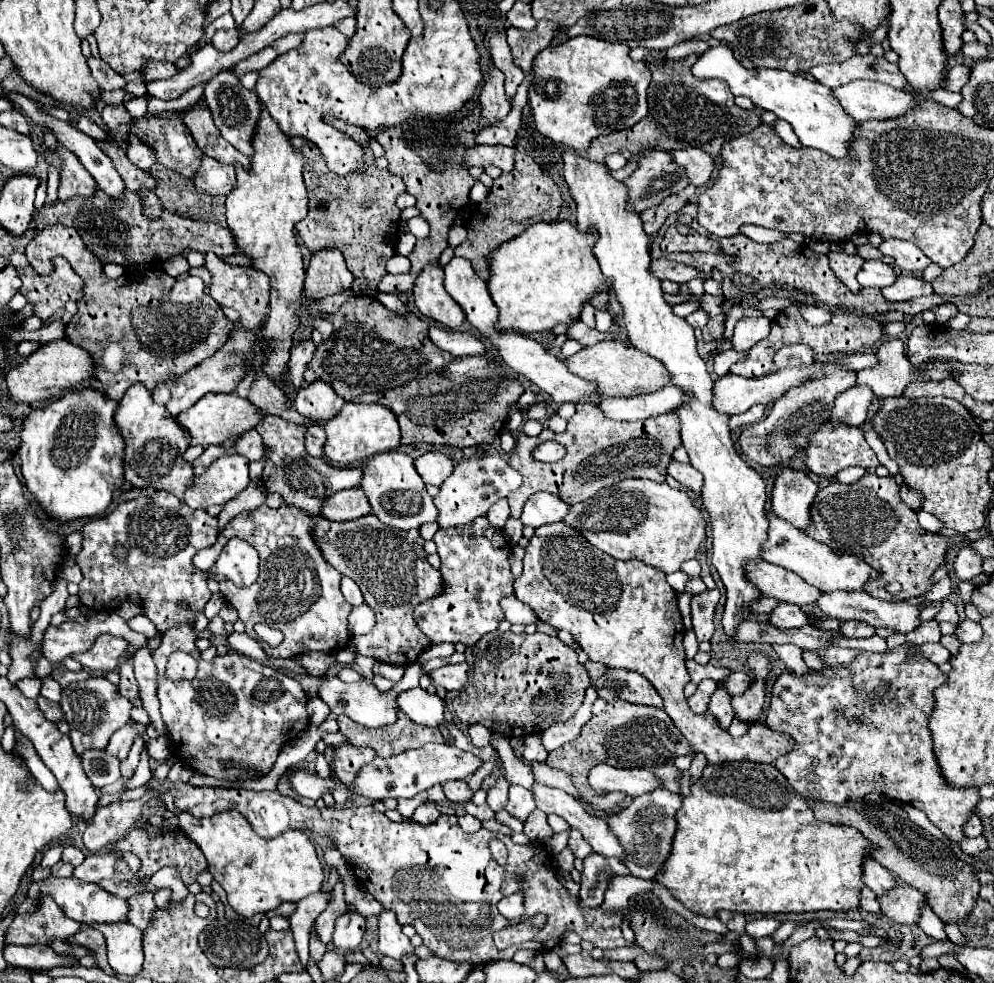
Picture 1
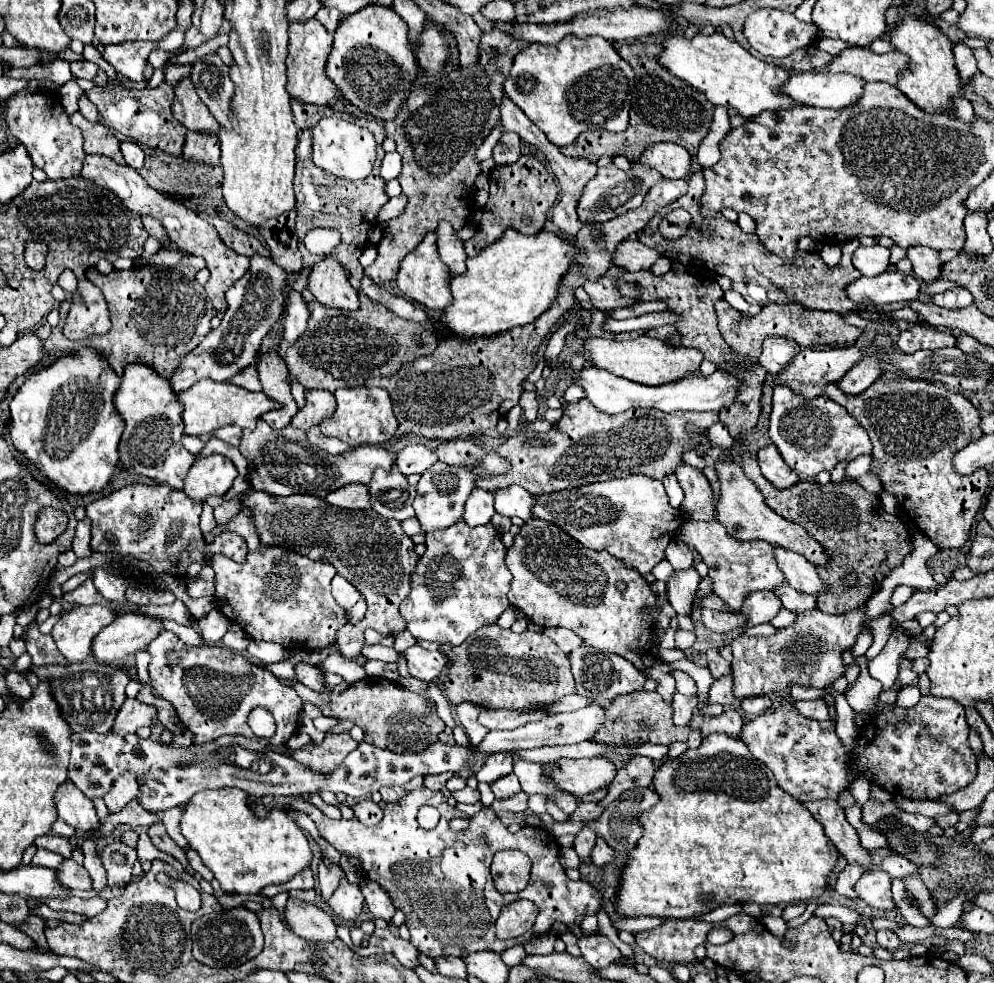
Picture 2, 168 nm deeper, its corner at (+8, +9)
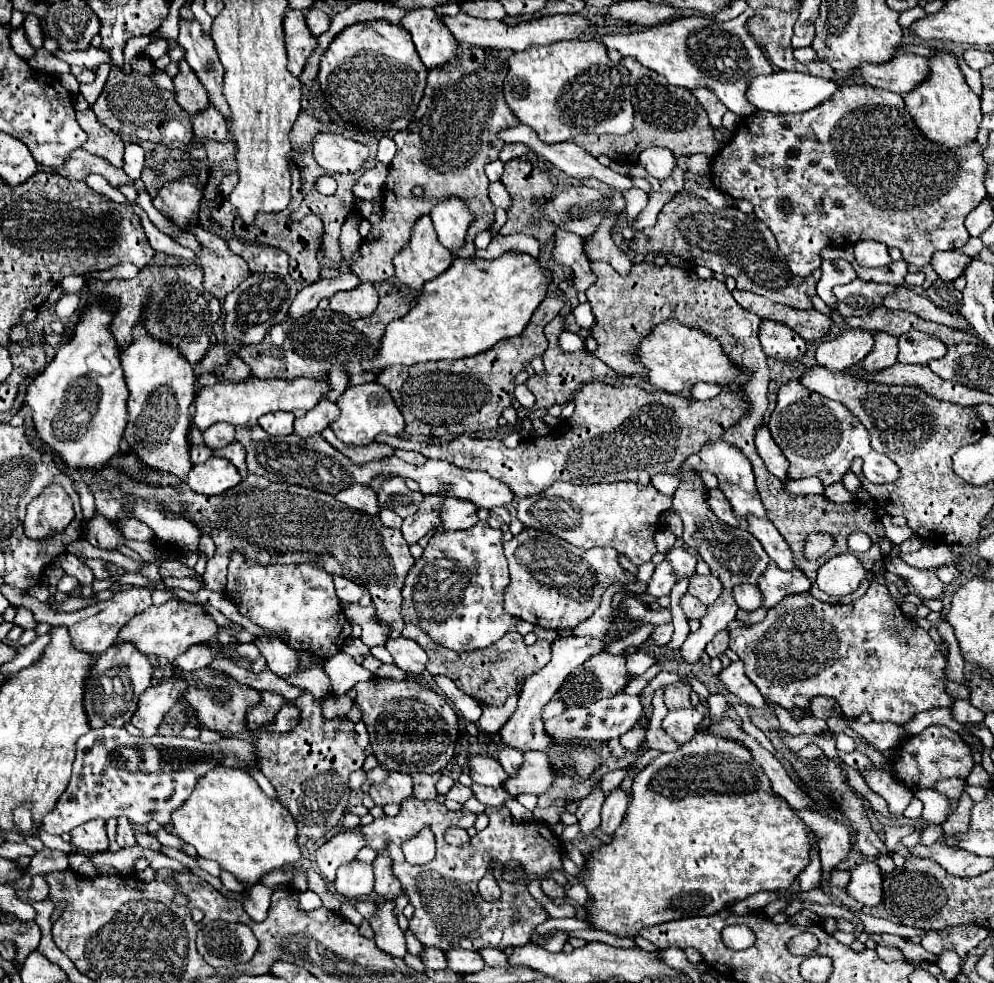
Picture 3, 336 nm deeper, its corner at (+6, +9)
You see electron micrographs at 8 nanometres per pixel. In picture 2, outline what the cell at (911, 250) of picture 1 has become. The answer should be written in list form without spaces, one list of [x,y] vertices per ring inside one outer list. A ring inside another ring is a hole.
[[[911,246],[907,248],[907,258],[913,264],[913,272],[923,282],[933,282],[939,276],[939,252],[925,248],[925,246]]]

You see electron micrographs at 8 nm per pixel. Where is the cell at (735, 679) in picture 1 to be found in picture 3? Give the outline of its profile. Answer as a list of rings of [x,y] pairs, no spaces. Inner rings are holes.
[[[725,628],[725,630],[717,632],[715,638],[707,644],[707,654],[709,654],[711,658],[717,658],[717,656],[721,656],[727,648],[729,648],[729,630]]]

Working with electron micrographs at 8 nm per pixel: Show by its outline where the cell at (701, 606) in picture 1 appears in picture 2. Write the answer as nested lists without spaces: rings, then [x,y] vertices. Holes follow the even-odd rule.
[[[695,568],[675,572],[667,580],[667,598],[679,616],[691,616],[699,584],[701,584],[701,576],[697,574]]]

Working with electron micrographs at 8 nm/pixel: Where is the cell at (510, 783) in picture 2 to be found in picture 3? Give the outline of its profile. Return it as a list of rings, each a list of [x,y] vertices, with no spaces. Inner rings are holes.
[[[469,756],[469,776],[473,782],[483,784],[483,786],[493,786],[499,788],[501,780],[505,780],[509,774],[497,764],[495,758],[491,756]]]

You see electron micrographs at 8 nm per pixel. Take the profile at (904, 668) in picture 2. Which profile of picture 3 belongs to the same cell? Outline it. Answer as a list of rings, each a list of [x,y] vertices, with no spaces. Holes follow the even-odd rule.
[[[871,582],[869,590],[851,604],[827,604],[809,592],[789,594],[775,608],[769,608],[765,620],[731,630],[729,648],[745,662],[749,680],[763,696],[775,700],[787,712],[801,710],[801,716],[811,712],[811,700],[815,696],[827,696],[839,702],[847,718],[869,714],[875,722],[893,722],[897,726],[907,724],[919,712],[949,708],[953,704],[953,698],[945,692],[947,658],[943,648],[925,628],[917,626],[911,618],[907,620],[893,602],[887,586],[877,582]]]

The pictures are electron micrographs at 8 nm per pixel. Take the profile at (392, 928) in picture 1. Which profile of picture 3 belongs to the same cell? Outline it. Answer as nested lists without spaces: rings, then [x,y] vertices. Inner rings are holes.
[[[387,848],[375,858],[373,866],[375,866],[375,892],[385,900],[395,900],[401,892],[401,884],[397,882],[397,876],[391,870],[391,856]]]

